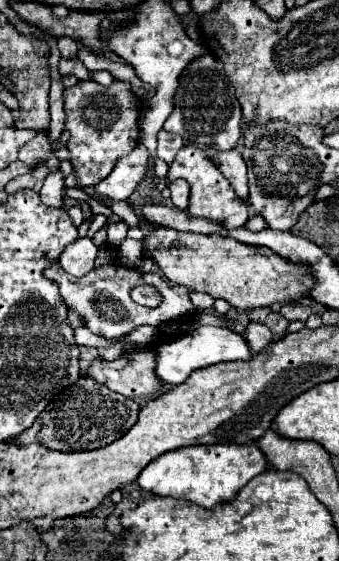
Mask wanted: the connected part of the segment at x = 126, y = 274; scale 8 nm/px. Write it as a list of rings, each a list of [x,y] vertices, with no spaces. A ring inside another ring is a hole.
[[[54,264],[50,268],[50,278],[58,282],[60,294],[64,298],[66,306],[70,310],[76,310],[82,316],[84,326],[88,326],[94,334],[104,336],[104,338],[114,342],[114,346],[110,348],[110,350],[114,350],[114,360],[120,358],[122,354],[138,348],[138,344],[126,344],[124,342],[124,336],[128,336],[134,328],[138,328],[142,324],[160,326],[160,324],[178,322],[178,320],[184,320],[186,316],[190,316],[194,312],[188,288],[184,288],[184,286],[170,286],[158,274],[140,274],[138,270],[124,268],[124,266],[118,266],[118,264],[108,264],[108,266],[96,268],[96,270],[92,270],[90,274],[82,276],[82,278],[68,276],[60,268],[60,264]],[[140,284],[154,286],[162,294],[162,304],[156,306],[156,308],[144,308],[144,306],[136,304],[130,298],[130,290],[140,286]]]

